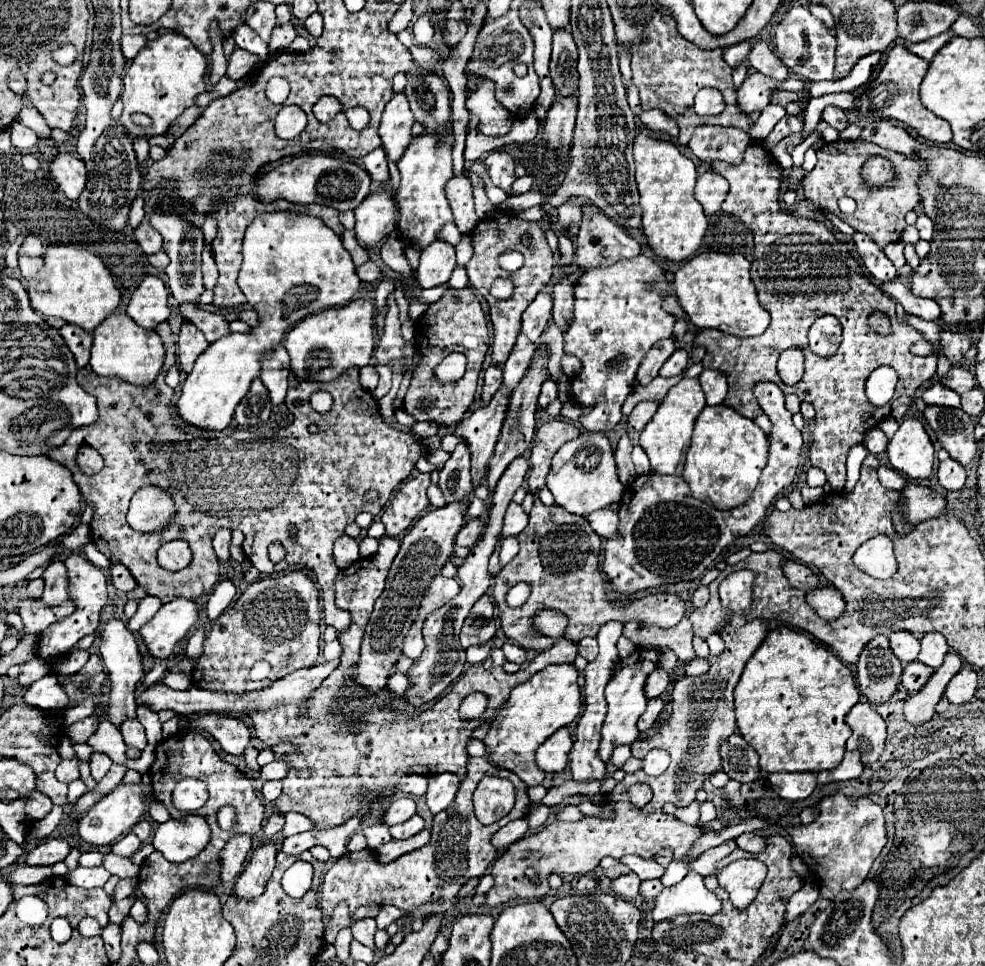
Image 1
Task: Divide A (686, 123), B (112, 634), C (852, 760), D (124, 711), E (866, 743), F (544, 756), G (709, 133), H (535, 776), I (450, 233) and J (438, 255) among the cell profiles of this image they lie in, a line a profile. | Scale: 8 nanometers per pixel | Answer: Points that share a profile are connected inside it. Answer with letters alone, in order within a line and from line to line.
A
B D
C
E
F
G
H
I
J

